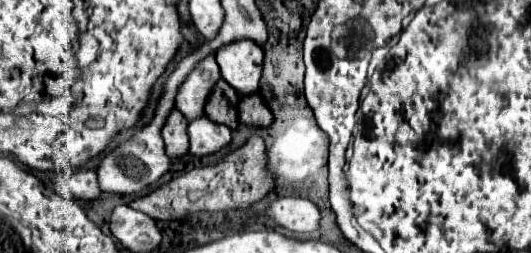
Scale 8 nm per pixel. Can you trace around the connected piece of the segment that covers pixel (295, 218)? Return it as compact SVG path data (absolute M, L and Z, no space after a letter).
M280 198L272 202L266 212L276 224L284 226L292 234L308 234L318 228L320 212L318 208L304 198Z

